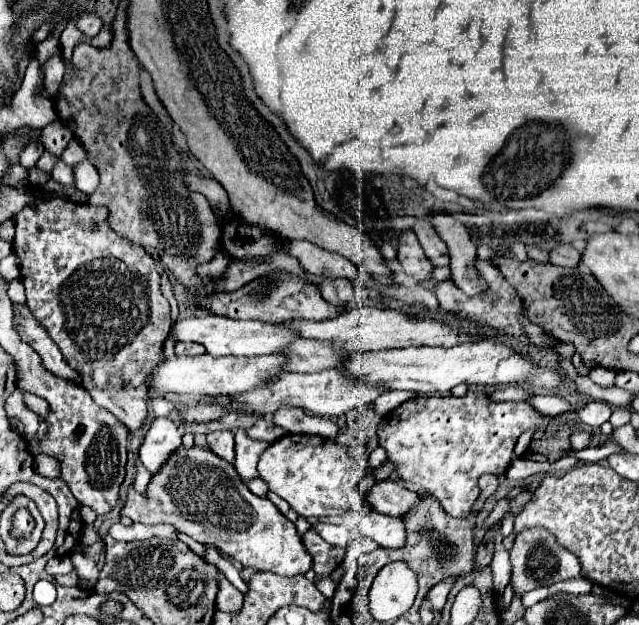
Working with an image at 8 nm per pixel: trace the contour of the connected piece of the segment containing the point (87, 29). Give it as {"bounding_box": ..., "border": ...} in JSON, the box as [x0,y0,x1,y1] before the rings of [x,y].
{"bounding_box":[78,14,102,36],"border":[[[78,14],[78,28],[88,34],[88,36],[96,36],[102,28],[102,20],[96,14]]]}

